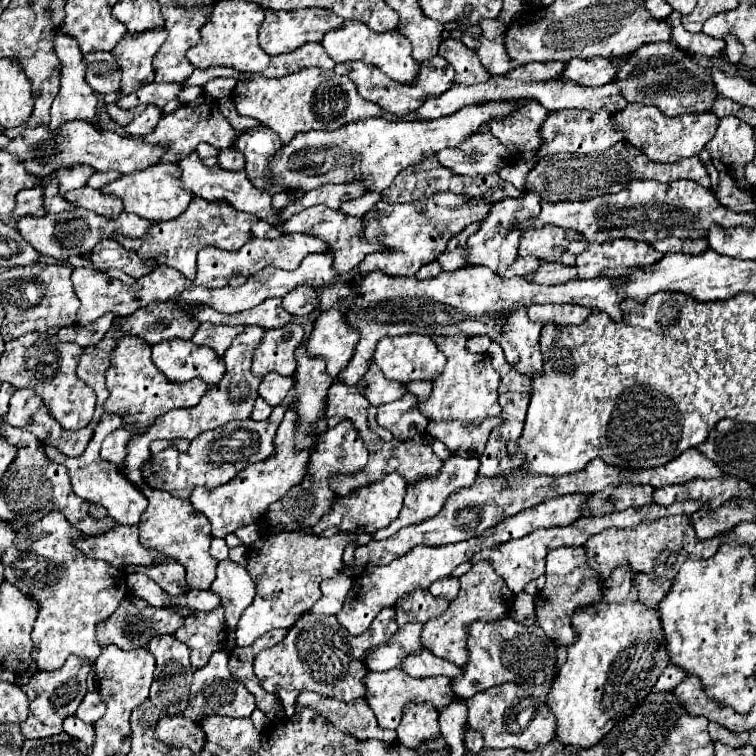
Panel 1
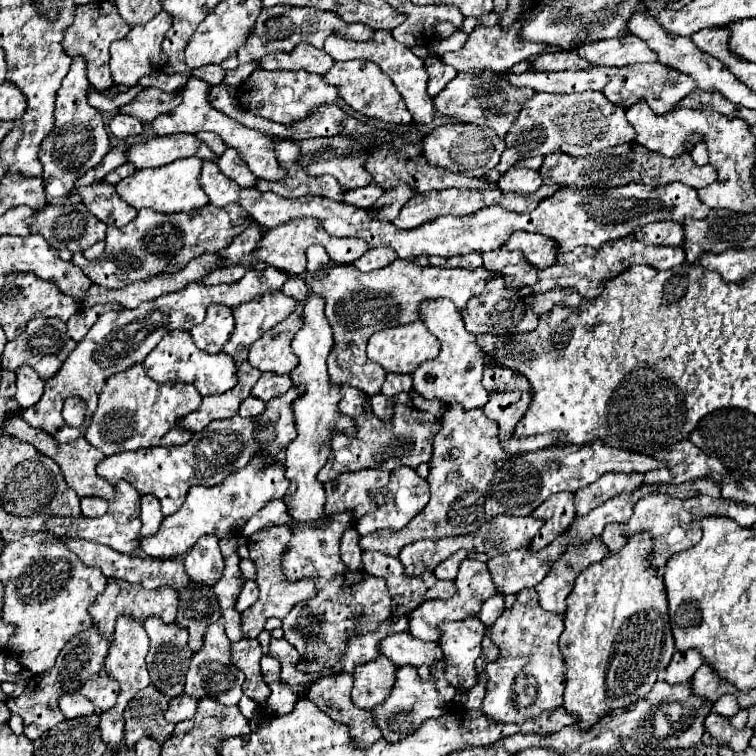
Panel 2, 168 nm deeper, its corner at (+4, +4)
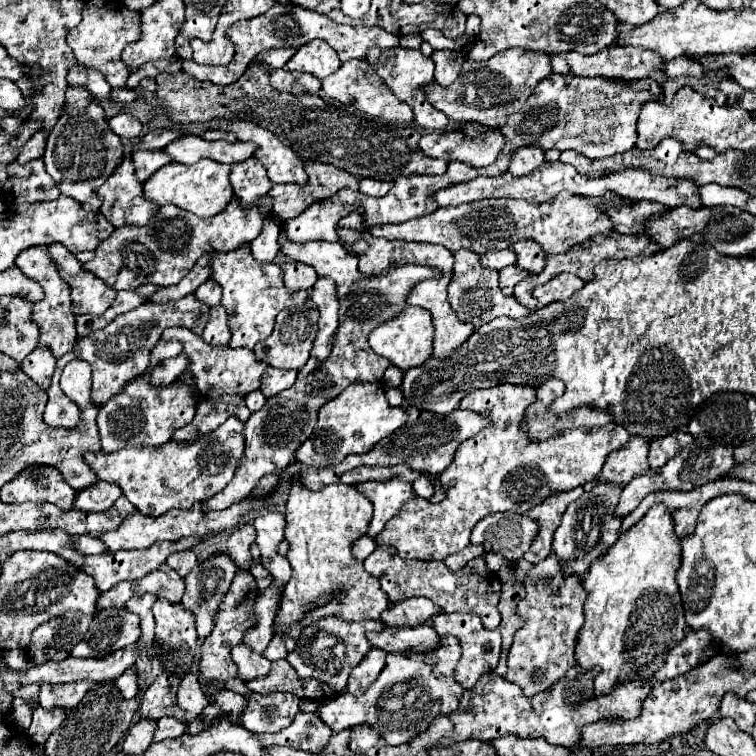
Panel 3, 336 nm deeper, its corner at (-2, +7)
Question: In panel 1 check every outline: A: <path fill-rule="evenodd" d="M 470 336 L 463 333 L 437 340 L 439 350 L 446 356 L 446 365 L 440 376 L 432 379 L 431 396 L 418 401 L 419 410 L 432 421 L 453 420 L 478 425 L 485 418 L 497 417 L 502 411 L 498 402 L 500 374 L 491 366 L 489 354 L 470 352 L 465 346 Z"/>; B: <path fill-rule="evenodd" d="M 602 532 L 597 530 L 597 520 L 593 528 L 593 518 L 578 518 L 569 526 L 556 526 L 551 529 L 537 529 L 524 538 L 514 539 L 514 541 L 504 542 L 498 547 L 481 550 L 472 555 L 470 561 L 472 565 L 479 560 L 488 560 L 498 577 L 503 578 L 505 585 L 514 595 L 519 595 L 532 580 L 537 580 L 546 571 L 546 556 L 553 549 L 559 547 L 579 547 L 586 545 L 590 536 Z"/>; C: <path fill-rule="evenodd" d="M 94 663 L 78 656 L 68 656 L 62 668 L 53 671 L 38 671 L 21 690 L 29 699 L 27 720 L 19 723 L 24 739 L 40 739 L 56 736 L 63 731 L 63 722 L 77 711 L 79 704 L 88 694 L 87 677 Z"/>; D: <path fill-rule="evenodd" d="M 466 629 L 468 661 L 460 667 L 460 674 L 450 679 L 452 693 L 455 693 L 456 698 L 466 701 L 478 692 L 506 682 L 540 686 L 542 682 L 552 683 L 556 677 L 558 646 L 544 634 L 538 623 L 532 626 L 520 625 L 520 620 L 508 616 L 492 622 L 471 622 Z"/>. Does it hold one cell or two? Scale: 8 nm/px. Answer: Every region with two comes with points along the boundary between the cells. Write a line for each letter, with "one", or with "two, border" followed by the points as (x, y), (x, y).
A: one
B: one
C: one
D: one

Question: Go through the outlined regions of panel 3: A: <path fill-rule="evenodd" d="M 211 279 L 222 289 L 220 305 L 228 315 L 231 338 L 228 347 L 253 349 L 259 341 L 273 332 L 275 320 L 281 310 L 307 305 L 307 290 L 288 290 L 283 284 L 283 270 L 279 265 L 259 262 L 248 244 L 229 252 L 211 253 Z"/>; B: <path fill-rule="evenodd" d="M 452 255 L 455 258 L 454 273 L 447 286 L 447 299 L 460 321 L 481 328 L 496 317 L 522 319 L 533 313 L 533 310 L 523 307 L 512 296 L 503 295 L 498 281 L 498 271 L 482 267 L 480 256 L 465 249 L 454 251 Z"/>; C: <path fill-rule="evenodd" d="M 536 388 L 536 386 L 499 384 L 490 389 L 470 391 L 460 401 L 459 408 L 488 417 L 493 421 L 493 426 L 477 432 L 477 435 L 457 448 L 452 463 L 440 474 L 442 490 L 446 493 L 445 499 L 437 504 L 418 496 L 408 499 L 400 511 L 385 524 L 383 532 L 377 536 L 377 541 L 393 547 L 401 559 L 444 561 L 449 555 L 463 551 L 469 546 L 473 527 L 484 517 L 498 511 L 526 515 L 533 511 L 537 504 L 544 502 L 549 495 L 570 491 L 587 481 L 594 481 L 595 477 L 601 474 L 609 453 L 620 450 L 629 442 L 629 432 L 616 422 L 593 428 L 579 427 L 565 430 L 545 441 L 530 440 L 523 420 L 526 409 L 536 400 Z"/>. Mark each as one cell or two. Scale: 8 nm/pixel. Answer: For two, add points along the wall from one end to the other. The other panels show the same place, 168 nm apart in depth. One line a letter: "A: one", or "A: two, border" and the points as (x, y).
A: one
B: one
C: one

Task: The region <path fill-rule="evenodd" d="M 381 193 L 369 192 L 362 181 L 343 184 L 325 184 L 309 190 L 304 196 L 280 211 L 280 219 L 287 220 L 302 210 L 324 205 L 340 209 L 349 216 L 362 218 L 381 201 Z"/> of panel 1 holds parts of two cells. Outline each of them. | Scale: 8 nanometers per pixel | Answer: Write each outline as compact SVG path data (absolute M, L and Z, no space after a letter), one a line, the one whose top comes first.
M362 181L343 184L325 184L319 188L309 190L304 196L288 204L280 211L280 219L287 220L302 210L313 206L324 205L332 209L340 209L343 202L359 198L368 192Z
M368 191L359 198L343 202L343 205L340 206L340 210L349 216L362 218L362 216L365 216L371 209L374 209L375 205L377 205L381 199L381 193Z

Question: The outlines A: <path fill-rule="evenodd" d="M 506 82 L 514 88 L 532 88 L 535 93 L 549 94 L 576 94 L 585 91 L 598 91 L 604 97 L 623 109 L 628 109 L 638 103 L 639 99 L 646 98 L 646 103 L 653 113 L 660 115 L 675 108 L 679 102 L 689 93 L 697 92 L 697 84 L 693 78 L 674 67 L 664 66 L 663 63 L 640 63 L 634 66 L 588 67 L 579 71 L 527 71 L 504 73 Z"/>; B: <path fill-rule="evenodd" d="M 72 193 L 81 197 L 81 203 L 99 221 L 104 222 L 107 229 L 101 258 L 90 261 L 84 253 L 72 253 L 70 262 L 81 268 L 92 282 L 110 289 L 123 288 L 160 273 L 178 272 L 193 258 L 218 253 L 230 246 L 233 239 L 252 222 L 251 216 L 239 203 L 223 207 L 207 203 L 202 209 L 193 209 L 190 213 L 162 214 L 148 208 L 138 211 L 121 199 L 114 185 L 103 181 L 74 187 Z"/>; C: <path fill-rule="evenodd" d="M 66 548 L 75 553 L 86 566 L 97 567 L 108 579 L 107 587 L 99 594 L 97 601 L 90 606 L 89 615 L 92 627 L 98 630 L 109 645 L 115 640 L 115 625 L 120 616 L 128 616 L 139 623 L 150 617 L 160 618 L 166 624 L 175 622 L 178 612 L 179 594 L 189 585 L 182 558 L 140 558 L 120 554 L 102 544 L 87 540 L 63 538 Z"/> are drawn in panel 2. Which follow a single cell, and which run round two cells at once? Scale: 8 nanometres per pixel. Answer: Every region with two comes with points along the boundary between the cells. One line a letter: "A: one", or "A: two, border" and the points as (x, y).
A: one
B: two, border (138, 211), (134, 218), (123, 227), (107, 225)
C: two, border (108, 579), (118, 578), (131, 584), (140, 584), (148, 588), (167, 586), (177, 591)

